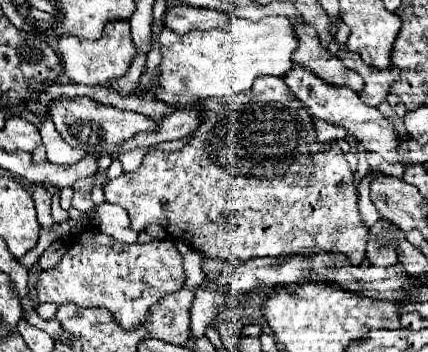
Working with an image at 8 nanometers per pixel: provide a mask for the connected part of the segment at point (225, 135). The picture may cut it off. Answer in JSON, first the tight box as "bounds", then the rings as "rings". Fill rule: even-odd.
{"bounds":[103,77,369,265],"rings":[[[257,77],[255,85],[247,93],[243,93],[235,99],[223,97],[223,99],[201,101],[199,105],[195,105],[195,109],[199,111],[201,123],[199,123],[199,129],[195,129],[195,133],[189,135],[189,143],[183,149],[167,153],[167,155],[165,155],[165,151],[151,149],[143,157],[143,163],[139,165],[137,171],[123,173],[121,177],[109,181],[103,189],[107,203],[119,205],[127,211],[127,215],[131,219],[131,227],[135,231],[143,231],[143,227],[149,223],[161,225],[167,229],[167,233],[175,241],[187,241],[193,249],[197,249],[203,255],[217,255],[217,257],[241,259],[241,261],[251,259],[251,257],[267,257],[267,255],[275,257],[275,255],[283,255],[283,253],[301,253],[311,247],[319,247],[319,251],[325,251],[325,253],[343,253],[349,257],[349,261],[353,265],[359,265],[365,259],[369,231],[363,225],[361,213],[357,209],[359,197],[353,187],[353,171],[349,169],[349,163],[335,141],[331,141],[331,143],[317,141],[317,131],[315,131],[311,113],[307,113],[307,109],[303,109],[303,105],[299,105],[299,101],[295,101],[295,97],[291,97],[291,91],[287,89],[283,77]]]}

